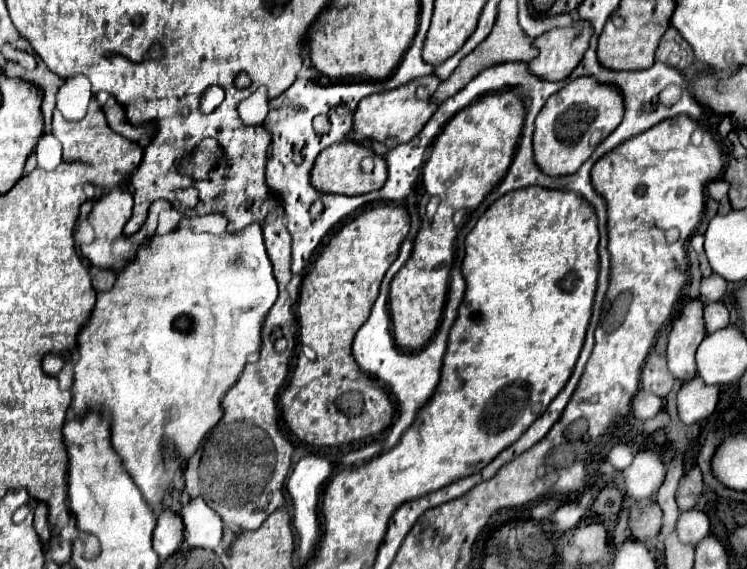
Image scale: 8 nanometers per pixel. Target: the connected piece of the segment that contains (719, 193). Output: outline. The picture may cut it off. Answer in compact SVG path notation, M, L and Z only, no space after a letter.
M717 178L717 180L713 180L713 182L707 184L707 194L713 200L721 200L727 192L729 192L729 182L723 180L723 178Z

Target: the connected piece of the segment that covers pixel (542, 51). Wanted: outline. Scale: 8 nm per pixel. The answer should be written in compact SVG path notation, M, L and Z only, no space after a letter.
M553 28L535 38L533 46L539 54L529 64L531 74L549 82L565 80L583 60L589 44L589 34L579 32L579 28Z

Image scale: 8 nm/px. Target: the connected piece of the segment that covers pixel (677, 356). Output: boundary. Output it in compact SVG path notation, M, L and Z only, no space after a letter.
M699 298L689 300L679 318L673 324L673 330L669 334L669 346L667 346L667 362L669 370L679 380L689 380L697 374L695 370L695 352L703 338L707 336L705 322L703 322L703 302Z

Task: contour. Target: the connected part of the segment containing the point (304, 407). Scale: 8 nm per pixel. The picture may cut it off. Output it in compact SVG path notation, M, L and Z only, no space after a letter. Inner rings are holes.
M373 208L333 234L311 272L303 278L299 292L299 336L301 344L315 352L315 360L297 360L293 378L281 394L285 424L301 442L313 446L341 446L351 440L375 436L391 426L395 406L385 388L359 370L351 356L351 342L353 334L365 324L371 304L379 294L379 284L399 254L407 232L409 216L405 208ZM347 392L359 392L363 396L363 410L355 416L343 414L337 406L337 400Z

